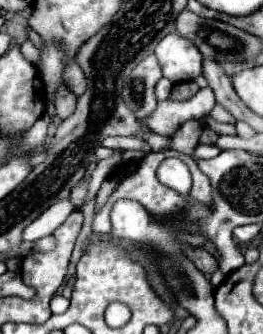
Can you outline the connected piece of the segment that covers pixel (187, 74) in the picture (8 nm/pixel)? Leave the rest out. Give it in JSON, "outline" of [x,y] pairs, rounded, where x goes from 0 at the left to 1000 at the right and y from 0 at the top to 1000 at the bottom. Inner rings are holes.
{"outline":[[[673,99],[627,105],[589,141],[589,165],[612,189],[620,231],[635,231],[650,249],[734,243],[764,219],[772,171],[757,147]]]}

